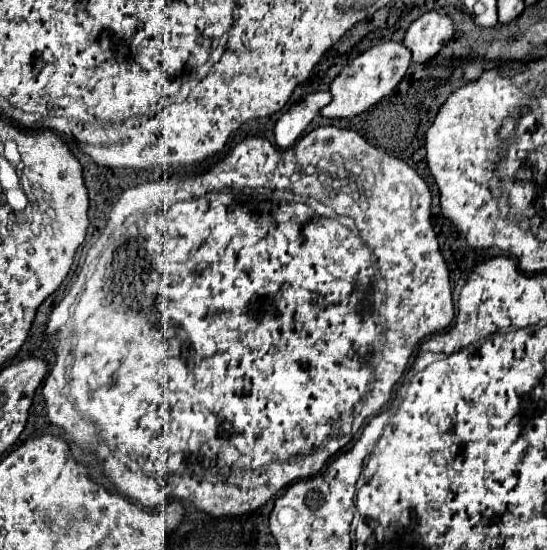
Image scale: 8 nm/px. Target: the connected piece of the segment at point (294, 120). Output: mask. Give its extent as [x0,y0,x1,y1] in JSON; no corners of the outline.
[274,91,332,149]

